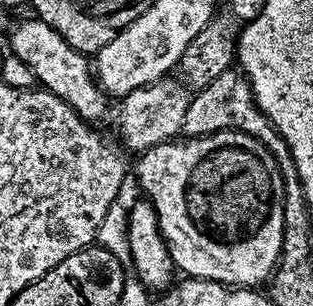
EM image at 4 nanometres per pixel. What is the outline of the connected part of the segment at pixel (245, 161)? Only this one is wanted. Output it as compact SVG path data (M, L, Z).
M245 129L221 130L215 134L205 134L199 138L183 137L181 140L171 140L161 142L158 146L153 146L141 155L142 158L135 166L132 166L132 174L138 177L138 186L143 190L154 212L158 217L158 227L162 233L162 238L166 242L166 247L170 253L175 267L185 277L203 278L218 282L222 286L233 286L235 288L258 288L261 282L265 283L273 275L274 267L278 265L278 258L282 254L282 241L286 231L286 206L282 197L286 190L282 187L282 170L278 167L276 159L270 155L270 150L262 142L257 142Z

